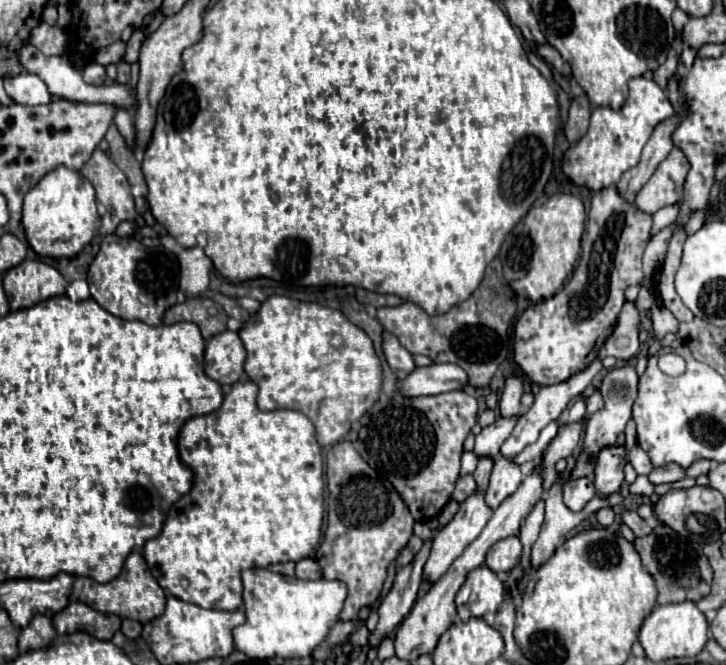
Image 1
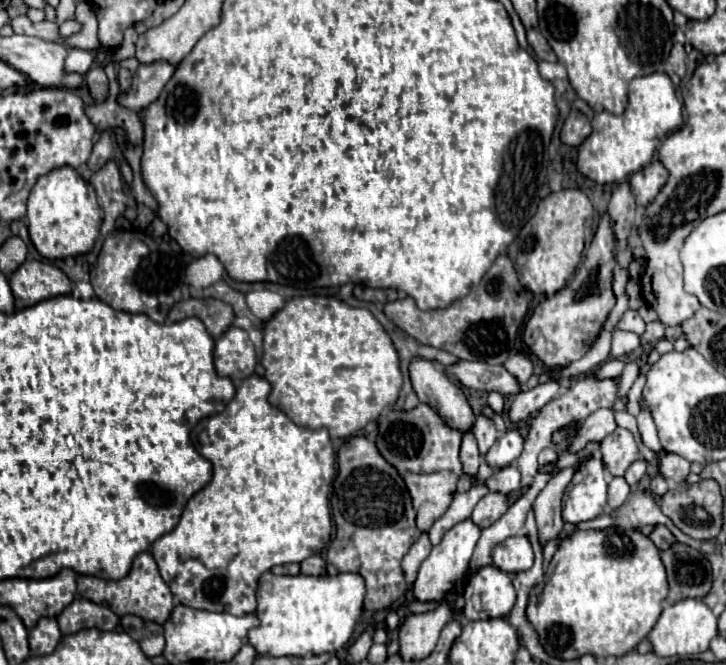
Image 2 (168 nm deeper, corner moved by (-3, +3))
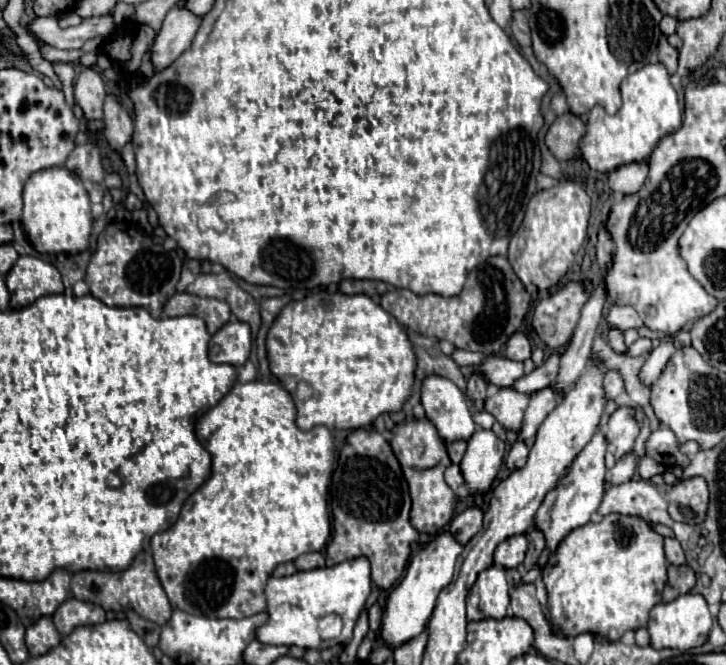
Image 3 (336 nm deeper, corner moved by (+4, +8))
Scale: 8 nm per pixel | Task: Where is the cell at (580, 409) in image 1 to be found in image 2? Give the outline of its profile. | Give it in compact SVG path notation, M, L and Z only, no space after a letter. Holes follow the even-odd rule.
M618 359L609 360L599 367L600 370L596 372L596 376L599 379L616 378L622 374L624 367L625 362L621 360Z

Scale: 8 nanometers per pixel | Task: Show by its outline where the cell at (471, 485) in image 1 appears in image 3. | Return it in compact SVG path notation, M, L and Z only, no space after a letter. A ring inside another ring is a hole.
M515 442L513 448L507 454L507 468L509 470L521 468L525 464L525 460L527 460L527 454L529 454L529 448L523 442Z

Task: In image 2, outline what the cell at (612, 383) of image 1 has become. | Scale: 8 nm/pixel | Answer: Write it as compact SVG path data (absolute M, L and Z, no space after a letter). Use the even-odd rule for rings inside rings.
M586 455L586 457L580 457L572 467L568 467L568 469L564 469L562 473L558 473L556 477L552 477L550 479L550 483L540 491L540 495L536 497L536 501L534 501L534 515L536 515L536 523L538 523L538 531L540 531L540 541L542 543L546 543L548 539L554 539L558 533L560 533L560 529L562 529L562 525L564 525L564 521L562 521L562 495L564 495L564 489L566 489L566 485L568 485L568 481L572 481L572 477L576 475L576 469L580 469L580 465L584 463L584 461L588 461L588 457L592 457L592 455Z

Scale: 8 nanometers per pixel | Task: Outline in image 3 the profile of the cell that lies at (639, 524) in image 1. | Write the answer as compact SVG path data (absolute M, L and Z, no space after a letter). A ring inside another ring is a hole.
M665 538L665 554L667 554L667 560L669 560L673 566L685 564L683 548L681 548L681 544L679 544L675 538Z

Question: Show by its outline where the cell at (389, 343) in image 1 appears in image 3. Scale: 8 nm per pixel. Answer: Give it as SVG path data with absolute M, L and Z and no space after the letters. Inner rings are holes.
M427 376L421 388L421 404L445 444L469 440L475 432L465 394L443 376Z

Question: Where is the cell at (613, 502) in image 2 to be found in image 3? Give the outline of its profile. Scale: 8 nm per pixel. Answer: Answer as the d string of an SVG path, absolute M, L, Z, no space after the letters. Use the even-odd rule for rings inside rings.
M625 454L623 458L617 460L617 464L607 470L607 482L609 484L623 484L623 482L629 482L635 474L635 466L637 466L637 458L635 454Z

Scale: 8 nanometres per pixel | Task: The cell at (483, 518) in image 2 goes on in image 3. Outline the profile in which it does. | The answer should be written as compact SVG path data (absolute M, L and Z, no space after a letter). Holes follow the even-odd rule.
M467 508L451 520L449 532L453 532L453 536L457 536L457 542L465 546L481 530L481 524L483 524L483 512L479 508Z

